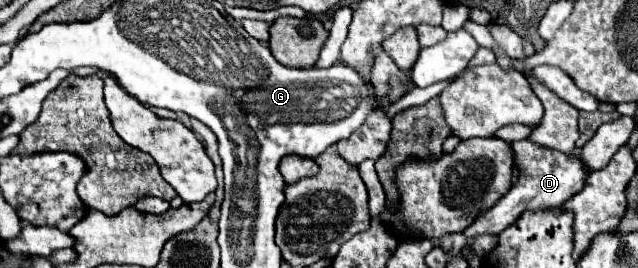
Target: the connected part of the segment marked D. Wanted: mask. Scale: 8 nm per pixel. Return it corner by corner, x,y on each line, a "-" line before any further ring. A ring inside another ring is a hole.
524,139
520,143
512,143
512,149
516,151
518,165
522,165
516,185
512,185
512,189
502,199
498,199
498,203
494,207
480,213
474,219
474,223
462,231
462,235
466,239
474,239
476,235
498,235
514,219
518,219
518,215
526,209
560,207
566,199
570,199
572,195
582,191
586,177
590,173
578,155
574,155
574,153
566,155
562,151
554,151
554,149
548,149
544,145
532,143
530,139

